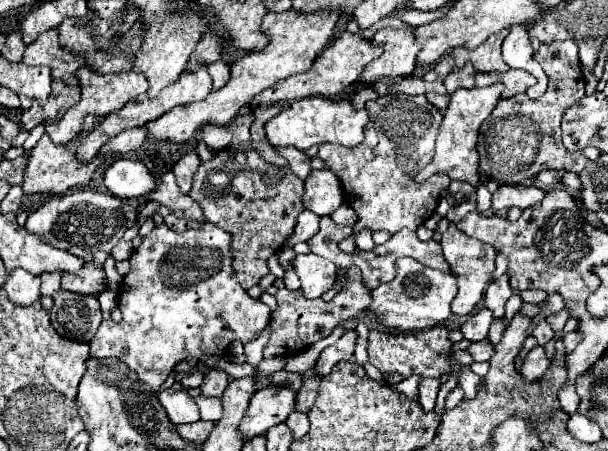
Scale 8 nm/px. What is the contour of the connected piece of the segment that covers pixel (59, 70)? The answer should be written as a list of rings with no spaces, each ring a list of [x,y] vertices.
[[[49,29],[41,33],[31,45],[27,45],[23,53],[25,65],[47,65],[51,69],[53,81],[63,79],[65,85],[77,85],[75,71],[83,65],[83,59],[59,49],[57,29]]]

